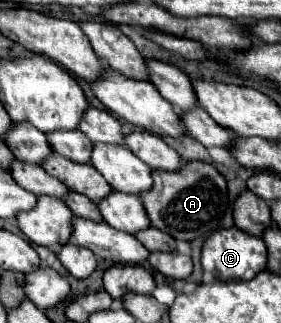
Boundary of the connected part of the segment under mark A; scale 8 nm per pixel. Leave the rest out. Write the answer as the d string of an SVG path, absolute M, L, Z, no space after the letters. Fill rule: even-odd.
M190 161L178 171L154 169L152 179L152 189L140 195L152 227L184 241L206 237L220 227L220 219L228 209L228 189L226 179L212 165L204 161Z

